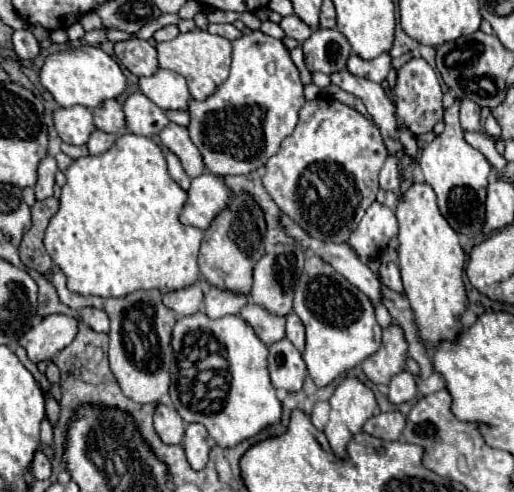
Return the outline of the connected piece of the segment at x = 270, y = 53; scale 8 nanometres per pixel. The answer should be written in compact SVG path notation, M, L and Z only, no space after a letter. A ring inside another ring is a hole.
M261 30L253 34L245 34L239 40L233 40L233 62L229 78L219 86L219 90L209 96L207 100L191 100L191 124L189 134L193 144L201 150L203 162L209 172L219 176L229 174L249 174L267 164L267 160L277 154L279 144L287 138L299 120L299 110L305 104L303 84L299 80L299 72L289 56L289 50L283 46L281 40L275 40Z

